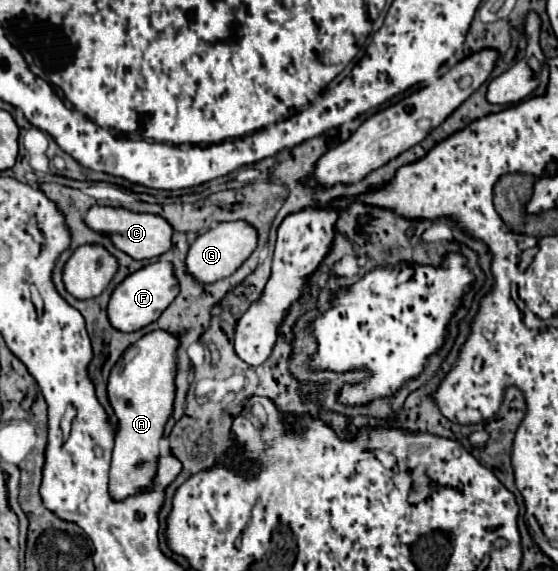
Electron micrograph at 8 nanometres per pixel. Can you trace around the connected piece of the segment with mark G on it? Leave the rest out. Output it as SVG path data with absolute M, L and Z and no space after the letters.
M232 221L232 223L218 223L214 229L206 231L204 235L198 235L198 239L190 245L186 255L186 269L188 273L200 281L200 283L214 283L228 275L232 275L256 249L258 235L256 231L244 223L244 221Z

